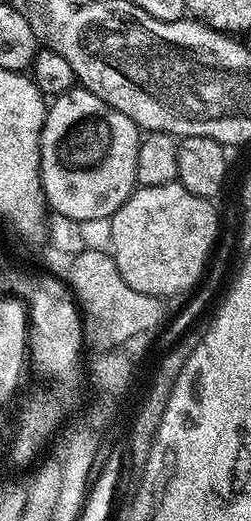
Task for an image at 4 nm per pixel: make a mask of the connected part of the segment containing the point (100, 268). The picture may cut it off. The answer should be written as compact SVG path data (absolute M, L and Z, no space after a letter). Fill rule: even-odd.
M85 247L72 256L75 257L67 268L65 280L83 319L84 341L95 344L95 347L107 347L119 343L119 340L127 336L127 332L135 332L155 321L155 301L145 300L145 294L135 296L137 290L133 290L133 286L129 286L125 278L121 278L115 257L110 251Z

